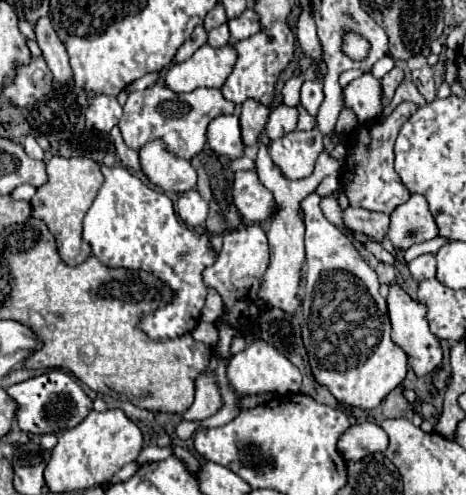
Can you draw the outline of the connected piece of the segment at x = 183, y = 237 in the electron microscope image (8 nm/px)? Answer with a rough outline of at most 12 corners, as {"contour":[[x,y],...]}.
{"contour":[[130,169],[106,181],[82,239],[102,265],[150,271],[174,291],[138,321],[154,341],[200,319],[208,235]]}

